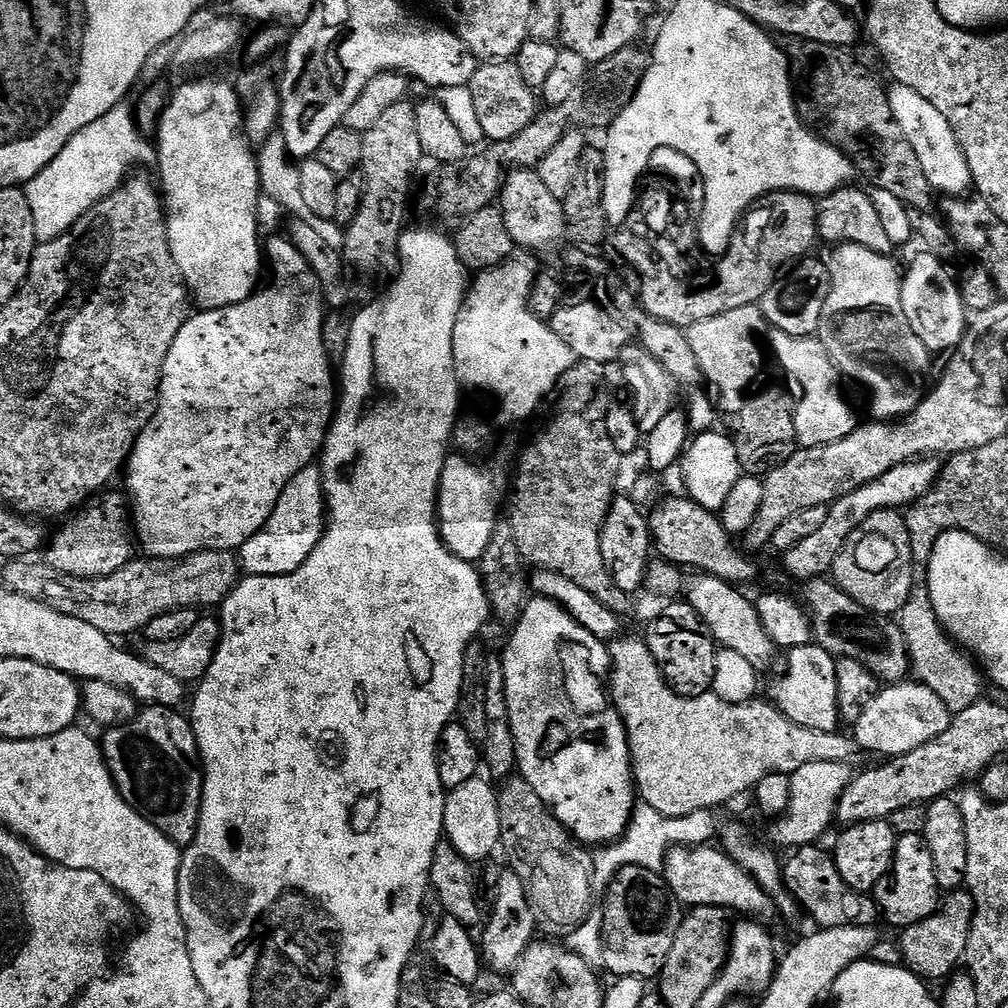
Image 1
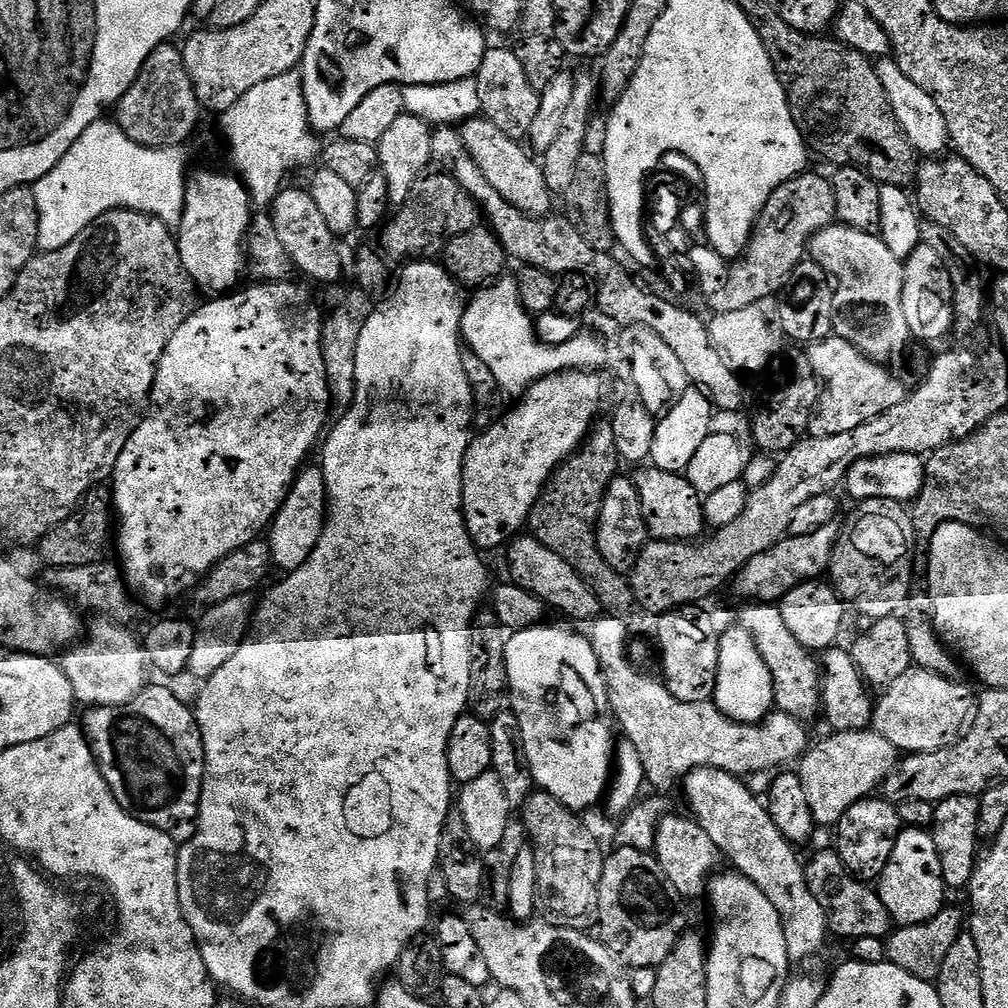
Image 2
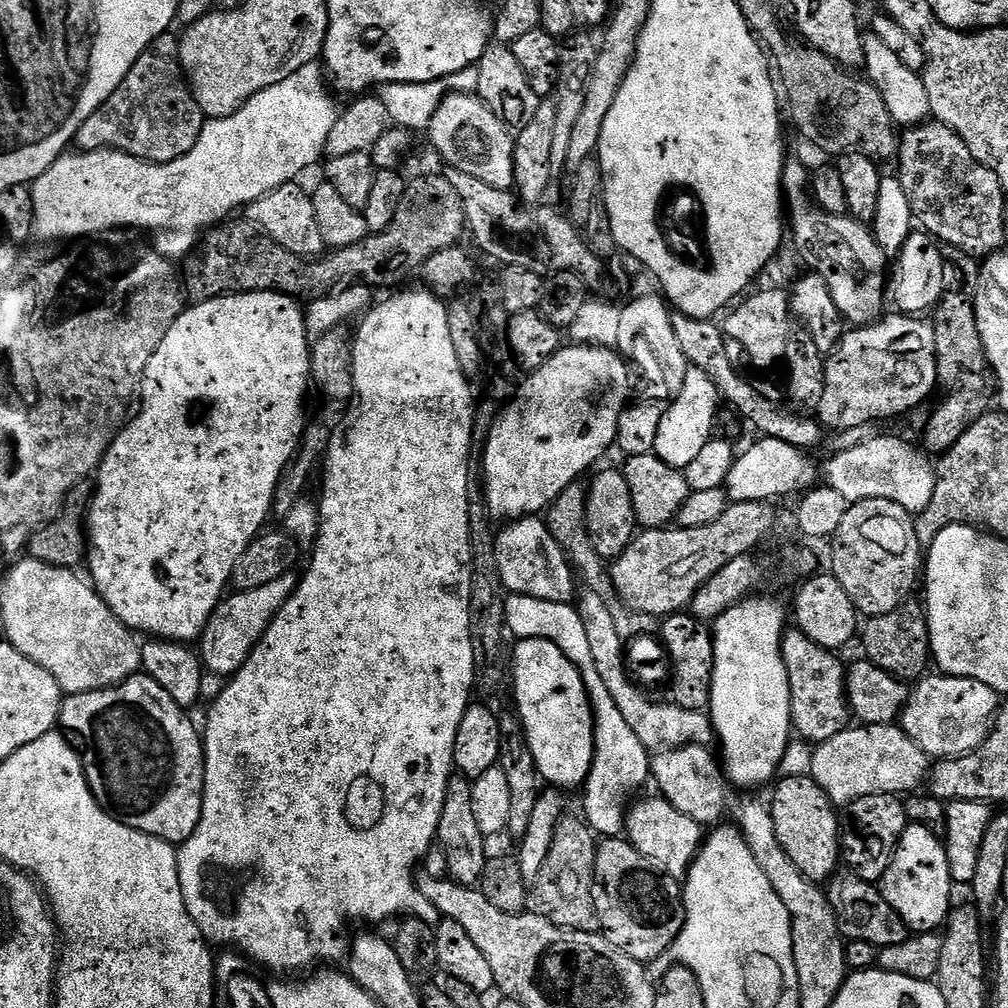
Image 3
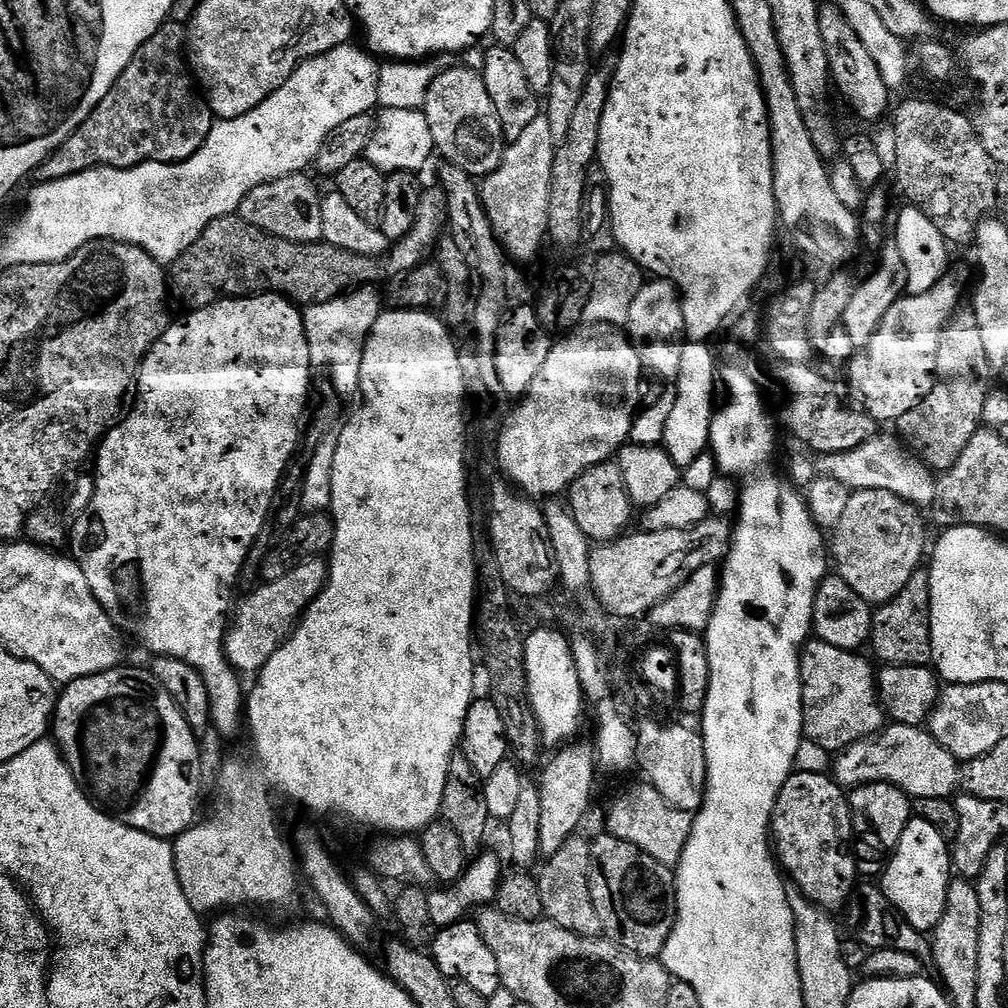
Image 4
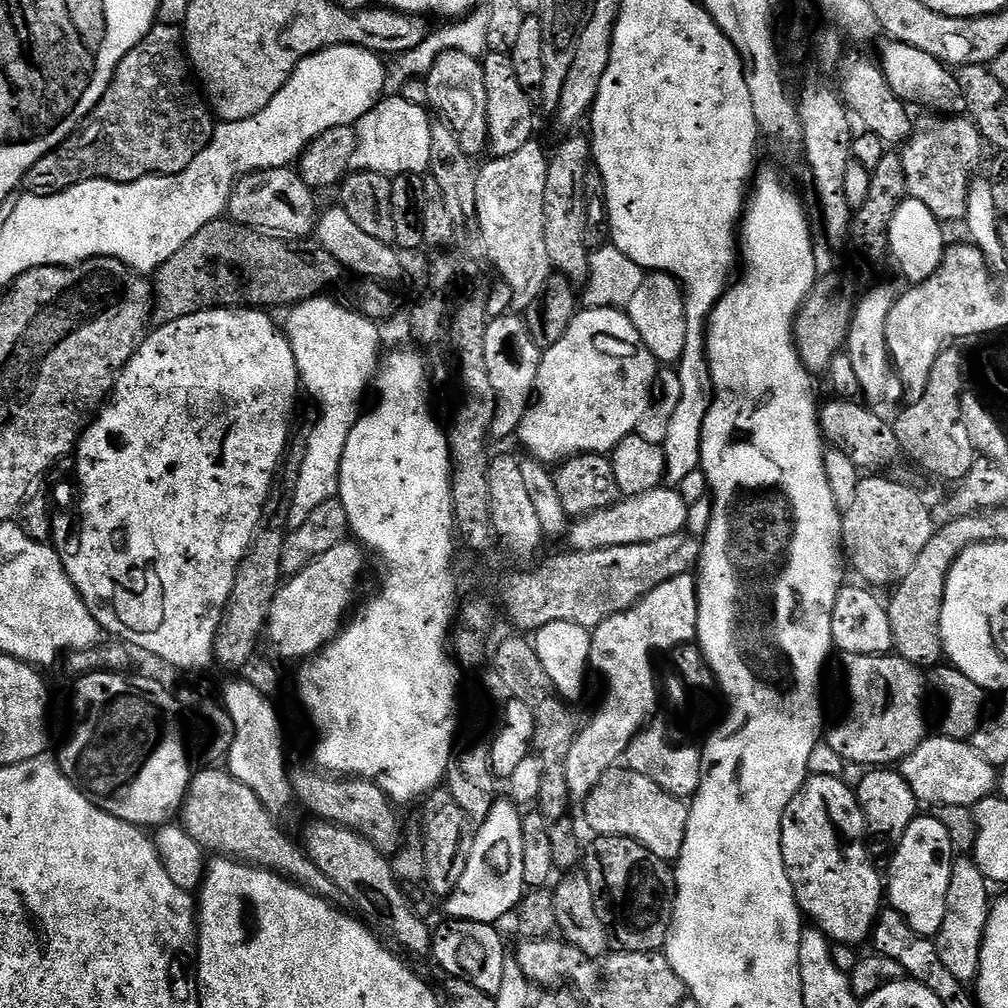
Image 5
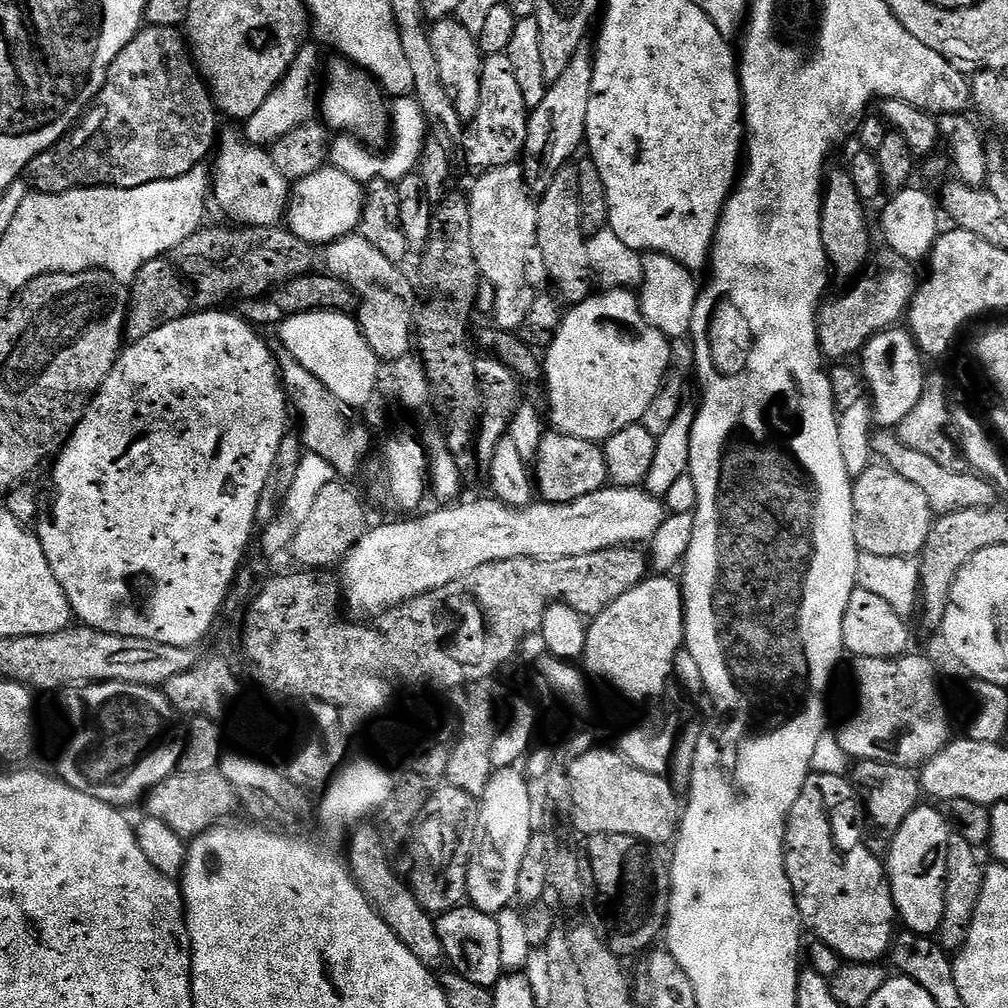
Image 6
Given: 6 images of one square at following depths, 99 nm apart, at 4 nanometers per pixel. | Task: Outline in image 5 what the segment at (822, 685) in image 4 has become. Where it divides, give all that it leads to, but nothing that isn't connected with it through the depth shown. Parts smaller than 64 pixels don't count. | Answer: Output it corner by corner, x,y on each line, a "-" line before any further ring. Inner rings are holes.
850,654
841,661
840,696
844,705
836,725
827,729
827,744
849,765
895,765
910,755
930,732
924,721
925,673
895,654

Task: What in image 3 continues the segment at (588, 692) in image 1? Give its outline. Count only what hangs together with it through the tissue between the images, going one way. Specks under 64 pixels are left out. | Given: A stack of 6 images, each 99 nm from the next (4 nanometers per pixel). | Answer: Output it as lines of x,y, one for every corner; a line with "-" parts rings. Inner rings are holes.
520,640
512,652
510,680
516,691
516,708
523,724
524,737
532,751
539,779
553,789
579,789
592,769
594,724
592,707
580,671
554,646
545,640

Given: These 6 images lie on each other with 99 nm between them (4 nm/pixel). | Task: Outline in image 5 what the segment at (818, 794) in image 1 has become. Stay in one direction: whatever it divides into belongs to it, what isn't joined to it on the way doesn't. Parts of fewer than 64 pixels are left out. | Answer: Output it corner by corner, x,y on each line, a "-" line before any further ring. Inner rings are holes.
947,734
929,735
910,755
899,761
898,771
910,782
921,805
962,806
972,808
982,798
993,795
998,788
998,772
992,769
988,756
979,756
971,743
955,740

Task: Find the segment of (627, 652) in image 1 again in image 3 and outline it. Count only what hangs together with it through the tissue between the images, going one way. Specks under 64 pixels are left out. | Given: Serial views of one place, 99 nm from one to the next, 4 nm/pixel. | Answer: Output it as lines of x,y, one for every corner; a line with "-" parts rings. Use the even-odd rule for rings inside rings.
584,590
579,593
578,607
582,623
586,626
590,650
594,653
594,666
598,666
598,674
602,674
602,678
606,681
606,686
614,698
614,703
617,704
618,710
622,710
622,715
626,718
630,730
634,730
634,734
638,734
638,742
642,742
642,746
646,746
650,750
681,748
687,744
711,745
714,733
708,712
682,710
677,704
671,702
655,704
654,701
647,700
643,696
644,692
634,683
629,669
626,667
622,641
614,630
614,617
610,615
610,609
606,607
606,602
602,602
602,598
598,598
598,594

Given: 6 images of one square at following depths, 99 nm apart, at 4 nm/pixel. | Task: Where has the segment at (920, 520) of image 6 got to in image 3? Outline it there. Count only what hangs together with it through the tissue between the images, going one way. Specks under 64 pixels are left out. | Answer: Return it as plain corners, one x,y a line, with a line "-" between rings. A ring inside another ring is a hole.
882,498
853,503
842,518
842,526
830,537
831,544
831,575
842,582
842,590
850,594
857,613
879,618
911,597
908,595
922,572
922,537
916,533
912,513
898,503

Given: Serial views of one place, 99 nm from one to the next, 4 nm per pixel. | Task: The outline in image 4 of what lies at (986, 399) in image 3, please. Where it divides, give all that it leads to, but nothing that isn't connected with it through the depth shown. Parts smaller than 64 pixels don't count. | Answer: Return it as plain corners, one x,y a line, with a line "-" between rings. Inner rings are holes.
975,319
945,324
940,337
936,339
936,366
930,394
926,394
926,398
922,398
914,410
906,410
906,414
894,422
895,431
904,447
933,473
948,472
950,466
962,458
962,450
966,450
970,438
974,438
974,434
982,427
990,388
984,385
979,372
980,364
982,368
987,363
986,350
982,346

